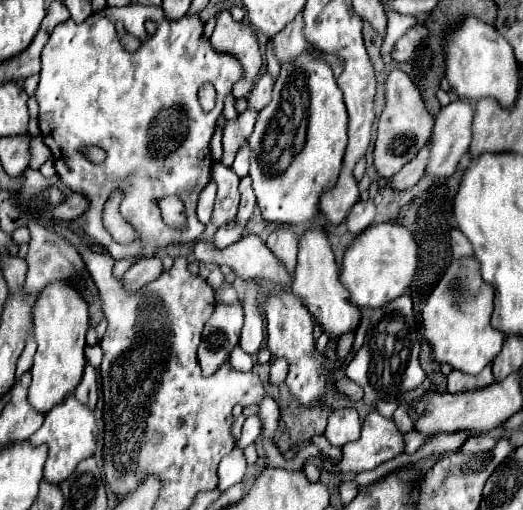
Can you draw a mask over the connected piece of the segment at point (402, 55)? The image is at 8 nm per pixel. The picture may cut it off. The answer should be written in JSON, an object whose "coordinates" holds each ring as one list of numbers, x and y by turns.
{"coordinates":[[423,25,411,27,411,29,397,41,397,45,393,47,393,51,391,51,393,61,397,61,397,63,409,61,409,59,413,57,413,53,415,53,419,41,421,41,425,35,427,35,427,29,425,29]]}

